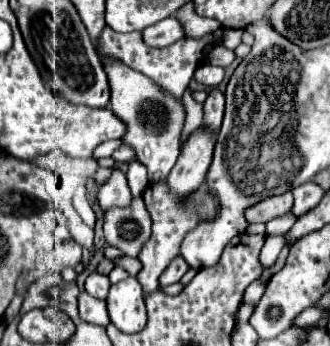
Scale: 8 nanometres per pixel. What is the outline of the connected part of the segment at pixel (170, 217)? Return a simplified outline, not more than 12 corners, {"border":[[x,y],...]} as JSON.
{"border":[[151,182],[143,200],[153,228],[139,252],[143,292],[179,256],[181,240],[217,212],[209,188],[179,198]]}

